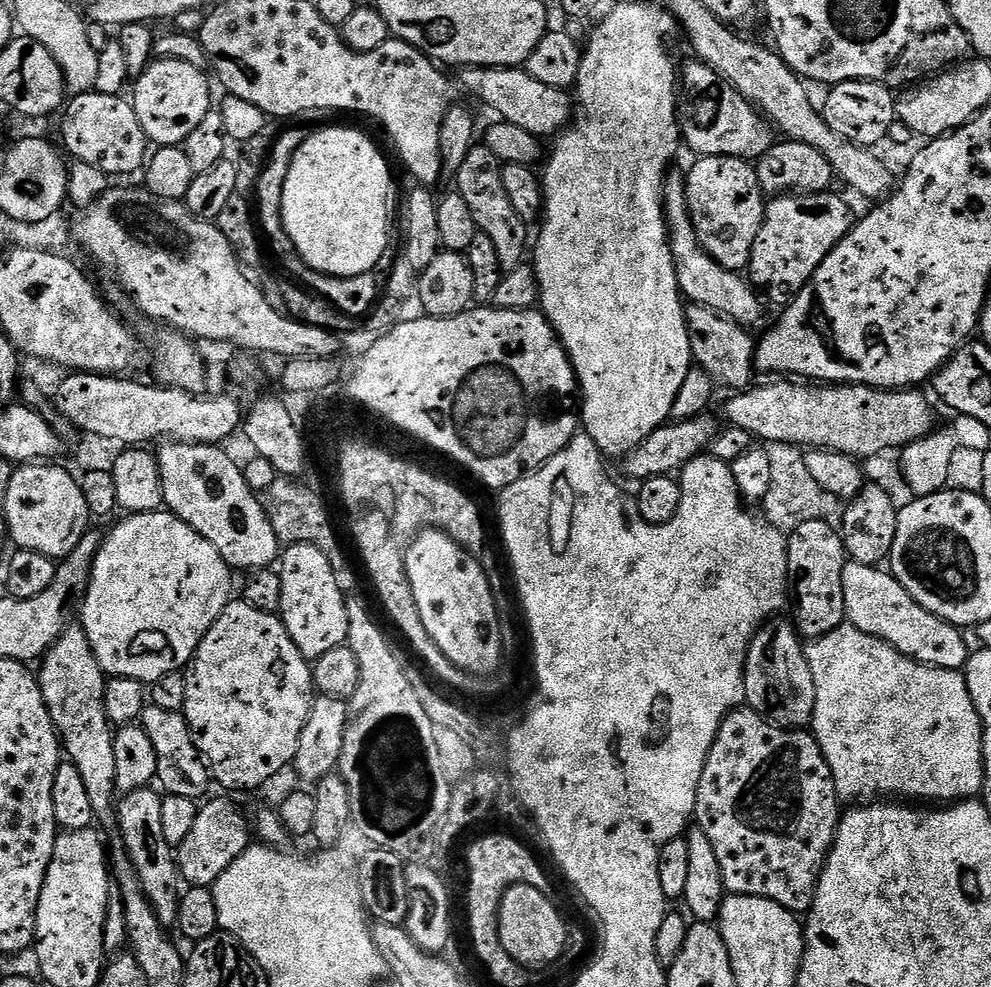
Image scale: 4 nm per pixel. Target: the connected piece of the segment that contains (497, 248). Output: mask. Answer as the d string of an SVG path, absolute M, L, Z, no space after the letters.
M473 146L470 154L466 154L466 162L454 174L455 191L462 198L466 198L466 206L470 206L470 214L474 214L474 222L477 229L490 242L494 242L494 259L501 264L504 272L512 272L525 263L524 247L529 247L529 225L520 217L520 212L514 210L512 199L508 197L508 191L504 185L504 173L502 165L490 150L483 146Z

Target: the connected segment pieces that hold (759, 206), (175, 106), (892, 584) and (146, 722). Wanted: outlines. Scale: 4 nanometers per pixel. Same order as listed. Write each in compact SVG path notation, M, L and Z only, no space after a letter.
M702 156L695 162L697 164L684 176L684 189L688 199L688 213L692 216L692 225L700 244L706 250L706 254L714 258L714 262L731 272L743 273L752 261L754 238L758 238L760 233L766 207L766 193L760 189L756 169L747 160L729 156Z
M161 60L149 64L141 76L135 77L130 99L138 114L144 135L156 146L180 146L208 112L213 111L212 92L208 89L205 69L195 68L186 62Z
M845 563L842 574L842 586L846 598L846 620L849 625L862 634L876 636L896 648L903 656L917 660L920 664L929 664L935 668L963 669L968 662L970 647L964 641L965 633L956 625L930 614L898 582L891 571L880 566L862 566Z
M148 706L144 710L142 727L146 730L146 734L150 734L150 742L154 742L154 754L158 754L156 780L159 787L169 796L190 798L197 802L203 801L209 795L207 794L208 787L213 787L214 781L183 715L179 712Z

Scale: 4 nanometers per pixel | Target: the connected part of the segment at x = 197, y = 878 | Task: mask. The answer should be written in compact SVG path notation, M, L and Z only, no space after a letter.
M211 800L199 805L194 827L190 834L186 834L186 842L175 849L183 883L193 888L212 888L222 873L250 846L249 817L247 820L243 810L232 800Z

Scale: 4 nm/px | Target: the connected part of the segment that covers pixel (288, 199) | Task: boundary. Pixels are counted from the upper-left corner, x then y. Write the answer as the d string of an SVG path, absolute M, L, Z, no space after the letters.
M324 128L321 132L309 135L302 146L294 154L290 162L290 170L286 174L286 186L282 190L282 222L284 223L283 235L289 236L296 244L296 253L300 255L306 266L315 272L326 276L341 276L354 278L358 274L366 274L375 269L375 264L384 256L388 248L388 195L392 192L392 172L384 161L382 153L376 149L376 144L368 136L363 136L356 128Z

